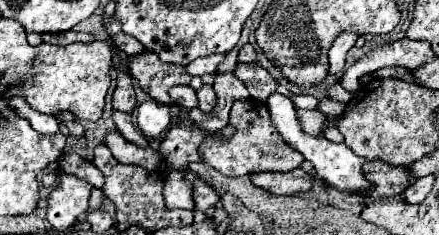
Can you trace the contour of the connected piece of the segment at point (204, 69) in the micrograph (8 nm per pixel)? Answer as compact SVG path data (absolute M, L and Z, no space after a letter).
M214 53L214 55L210 55L210 57L200 57L200 59L196 59L196 61L192 61L188 67L186 67L186 71L190 73L190 75L206 75L206 73L214 73L216 71L216 67L224 61L224 53Z

